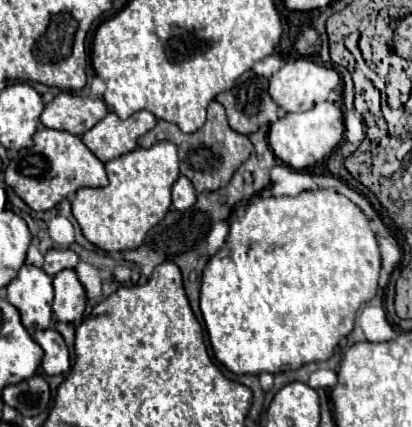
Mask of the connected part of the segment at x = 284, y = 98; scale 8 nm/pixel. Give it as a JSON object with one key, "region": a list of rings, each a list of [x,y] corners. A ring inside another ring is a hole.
{"region":[[[298,57],[287,60],[287,63],[271,77],[269,95],[273,101],[283,107],[287,113],[301,113],[311,109],[315,103],[327,99],[327,95],[341,83],[339,73],[322,64],[317,64],[308,57]]]}

